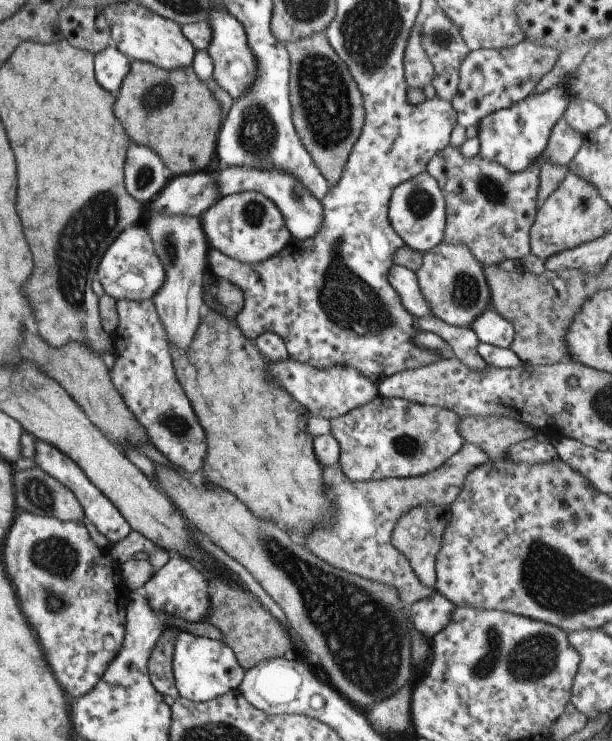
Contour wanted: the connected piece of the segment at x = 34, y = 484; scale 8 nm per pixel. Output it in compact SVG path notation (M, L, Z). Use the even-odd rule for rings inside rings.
M38 466L16 470L13 485L17 510L65 521L81 521L85 515L76 495Z

